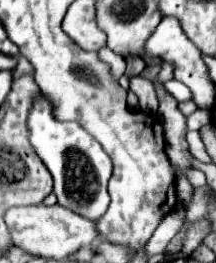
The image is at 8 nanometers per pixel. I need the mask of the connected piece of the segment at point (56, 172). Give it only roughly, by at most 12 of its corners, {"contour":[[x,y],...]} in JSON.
{"contour":[[45,93],[27,117],[59,205],[97,221],[111,157]]}

